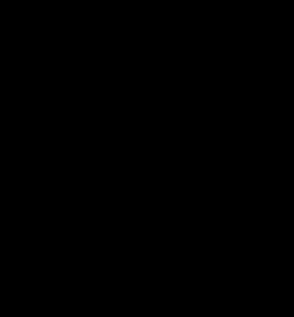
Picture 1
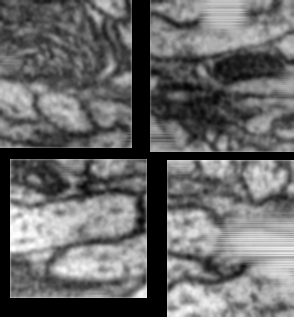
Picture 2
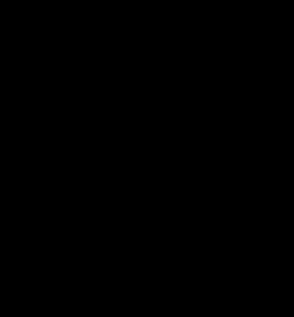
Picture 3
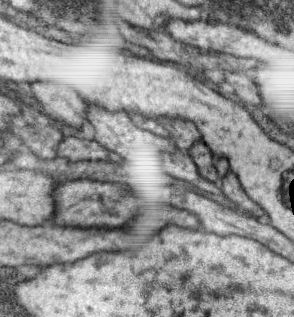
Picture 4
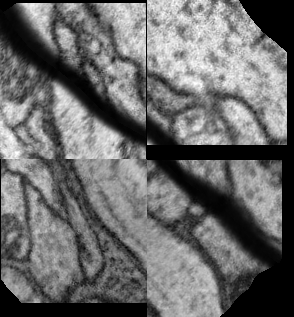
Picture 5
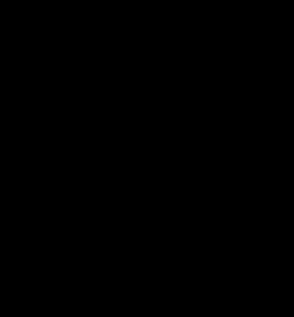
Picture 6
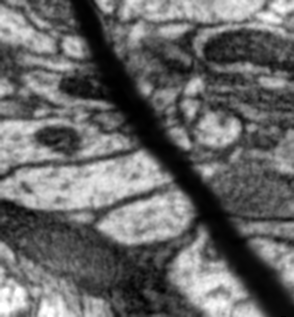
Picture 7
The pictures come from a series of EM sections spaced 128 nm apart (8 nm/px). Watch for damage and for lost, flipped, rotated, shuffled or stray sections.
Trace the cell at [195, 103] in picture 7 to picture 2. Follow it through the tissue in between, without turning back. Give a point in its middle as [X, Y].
[222, 146]

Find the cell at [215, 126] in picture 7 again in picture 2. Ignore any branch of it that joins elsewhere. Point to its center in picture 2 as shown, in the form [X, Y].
[265, 178]

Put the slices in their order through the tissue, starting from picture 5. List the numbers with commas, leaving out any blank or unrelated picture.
5, 4, 2, 7

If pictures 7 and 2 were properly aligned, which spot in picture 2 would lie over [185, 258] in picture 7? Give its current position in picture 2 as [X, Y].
[176, 315]

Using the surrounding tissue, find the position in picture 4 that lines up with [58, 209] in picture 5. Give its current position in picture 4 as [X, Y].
[141, 16]

